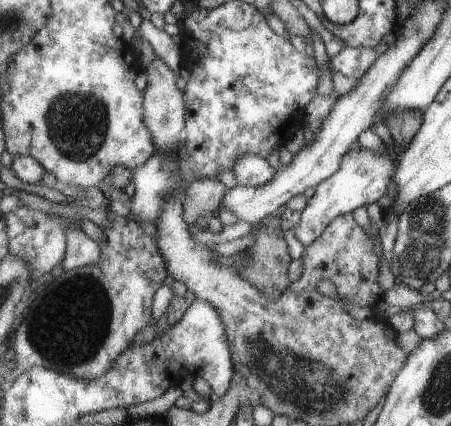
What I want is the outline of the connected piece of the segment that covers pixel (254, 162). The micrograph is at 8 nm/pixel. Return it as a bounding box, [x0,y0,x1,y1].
[233,154,279,188]

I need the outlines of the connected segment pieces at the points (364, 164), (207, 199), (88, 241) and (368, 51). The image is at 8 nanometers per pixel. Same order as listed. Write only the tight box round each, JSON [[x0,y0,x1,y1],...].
[[296,142,405,247],[184,178,230,224],[62,228,101,271],[328,47,381,80]]

